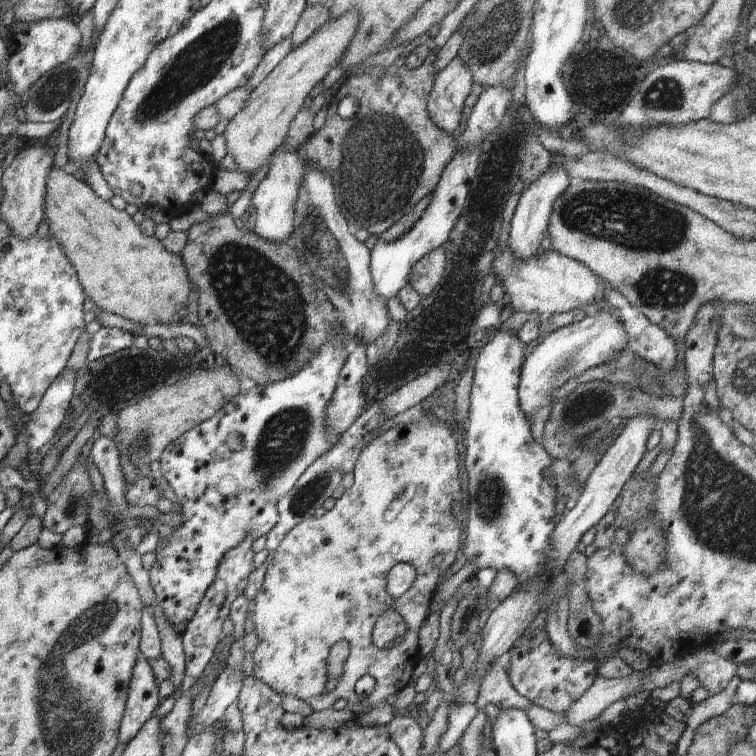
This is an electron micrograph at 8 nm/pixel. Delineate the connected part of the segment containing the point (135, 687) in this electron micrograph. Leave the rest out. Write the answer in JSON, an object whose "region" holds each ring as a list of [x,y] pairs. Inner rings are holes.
{"region":[[[142,654],[137,656],[130,679],[125,711],[119,726],[119,743],[133,739],[162,702],[152,667]]]}

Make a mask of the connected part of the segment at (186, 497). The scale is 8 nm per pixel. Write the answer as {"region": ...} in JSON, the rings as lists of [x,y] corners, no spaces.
{"region":[[[341,328],[338,332],[339,336],[330,341],[302,370],[299,370],[294,376],[288,377],[283,381],[272,383],[266,386],[252,387],[247,391],[241,390],[234,398],[230,399],[218,412],[207,421],[200,423],[198,426],[191,428],[188,432],[182,434],[180,438],[174,439],[174,442],[170,442],[168,446],[162,451],[159,462],[161,464],[160,475],[168,482],[168,484],[174,490],[179,503],[182,505],[182,524],[178,530],[174,531],[174,534],[168,539],[162,539],[155,551],[157,557],[154,562],[154,566],[148,571],[150,584],[153,586],[160,606],[170,623],[170,626],[177,632],[184,632],[189,620],[194,616],[204,593],[212,582],[214,582],[217,573],[217,564],[222,558],[222,555],[232,547],[235,547],[242,539],[250,537],[253,542],[268,534],[279,521],[279,512],[276,508],[276,503],[284,496],[290,489],[293,488],[298,478],[303,475],[303,472],[316,460],[321,454],[328,452],[333,444],[339,439],[333,433],[330,433],[325,425],[324,415],[325,406],[328,406],[334,389],[339,377],[339,372],[342,366],[344,366],[347,359],[346,346],[348,344],[348,334],[344,328]]]}

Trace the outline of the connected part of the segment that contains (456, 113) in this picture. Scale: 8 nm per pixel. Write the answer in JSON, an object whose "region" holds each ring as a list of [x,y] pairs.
{"region":[[[458,56],[436,75],[427,109],[430,118],[448,134],[460,128],[464,100],[471,93],[472,73]]]}

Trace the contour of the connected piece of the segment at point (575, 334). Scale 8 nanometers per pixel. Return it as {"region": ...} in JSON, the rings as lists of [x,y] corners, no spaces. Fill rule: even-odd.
{"region":[[[609,306],[608,308],[601,310],[598,316],[584,315],[582,318],[575,323],[565,325],[549,335],[545,336],[542,342],[539,342],[526,356],[521,366],[522,374],[519,378],[518,385],[518,400],[520,410],[528,418],[527,422],[532,426],[532,414],[533,410],[538,407],[548,406],[554,402],[554,394],[572,378],[577,378],[580,374],[584,374],[588,368],[592,366],[598,366],[598,364],[608,363],[615,358],[617,353],[623,353],[628,350],[628,339],[625,326],[620,320],[617,320],[613,314],[613,309]]]}

